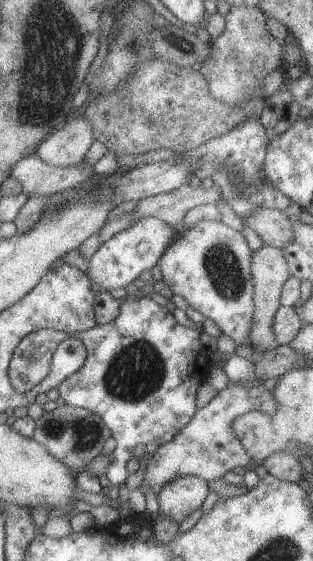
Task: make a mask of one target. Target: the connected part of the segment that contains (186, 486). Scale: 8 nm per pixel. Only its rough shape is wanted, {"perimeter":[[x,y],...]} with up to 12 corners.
{"perimeter":[[193,475],[163,483],[160,513],[181,524],[202,507],[208,483]]}

